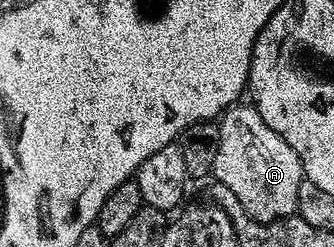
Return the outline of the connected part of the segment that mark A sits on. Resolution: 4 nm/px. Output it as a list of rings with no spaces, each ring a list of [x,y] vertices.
[[[233,104],[219,119],[220,143],[212,174],[221,186],[238,196],[238,204],[259,222],[275,222],[296,214],[298,188],[306,181],[298,152],[262,120],[251,104]]]

